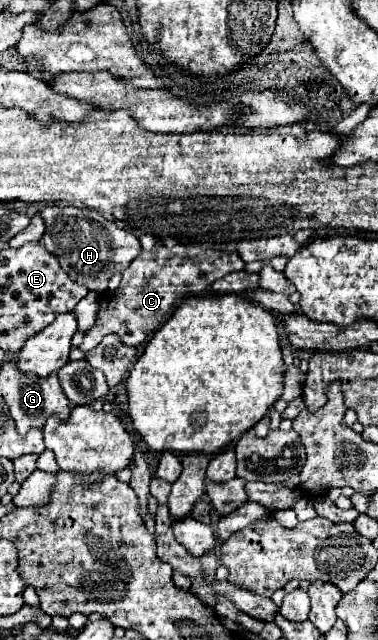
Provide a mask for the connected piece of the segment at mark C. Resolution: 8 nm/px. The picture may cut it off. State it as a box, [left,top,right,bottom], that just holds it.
[78,244,244,352]

